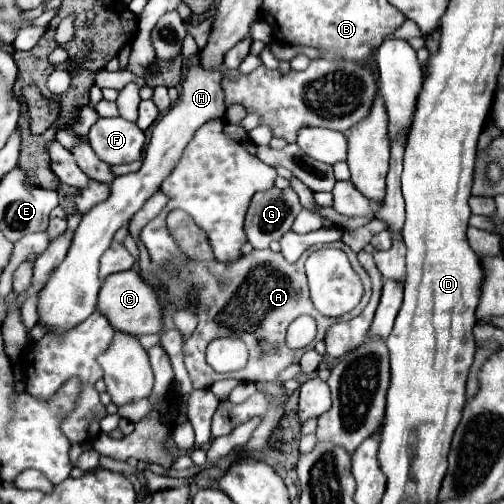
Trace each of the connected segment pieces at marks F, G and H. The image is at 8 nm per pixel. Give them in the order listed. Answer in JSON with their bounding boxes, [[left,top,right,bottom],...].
[[88,116,146,166],[244,188,302,248],[38,58,224,334]]

